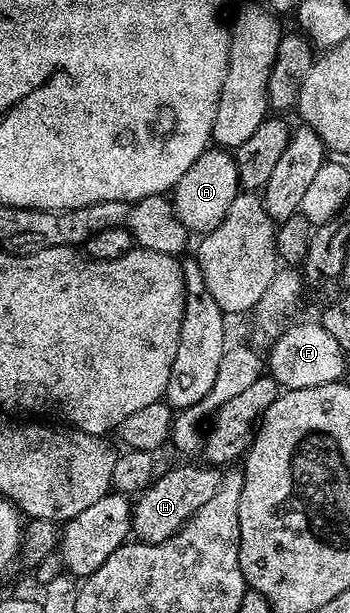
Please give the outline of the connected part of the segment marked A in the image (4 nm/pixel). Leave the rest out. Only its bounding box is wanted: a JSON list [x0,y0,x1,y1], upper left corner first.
[169,146,240,234]

